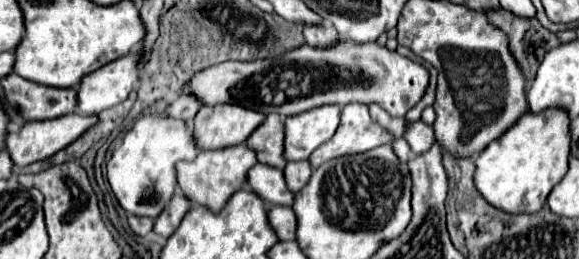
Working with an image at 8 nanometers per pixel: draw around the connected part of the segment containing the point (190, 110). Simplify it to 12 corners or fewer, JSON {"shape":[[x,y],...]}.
{"shape":[[193,95],[167,105],[165,115],[191,123],[199,107]]}

